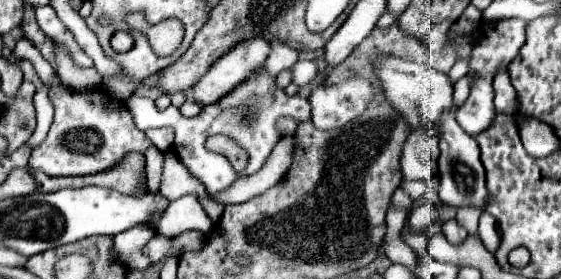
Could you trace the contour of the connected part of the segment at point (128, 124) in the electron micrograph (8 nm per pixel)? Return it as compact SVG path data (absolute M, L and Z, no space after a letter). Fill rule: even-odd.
M62 87L50 93L54 105L54 123L42 145L32 149L28 167L42 171L50 177L64 175L90 175L110 169L126 153L144 153L150 147L148 137L134 125L128 109L122 103L110 101L102 87L92 87L84 91L72 91ZM74 131L74 139L64 139Z

